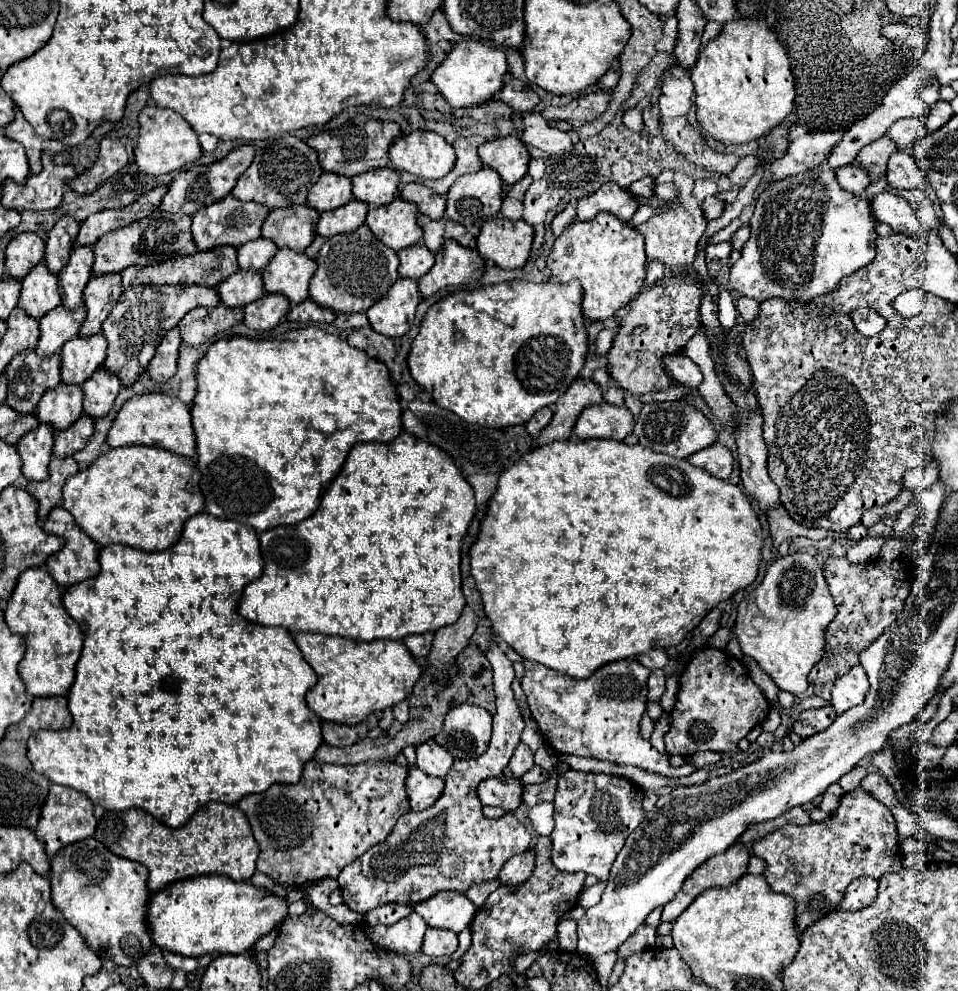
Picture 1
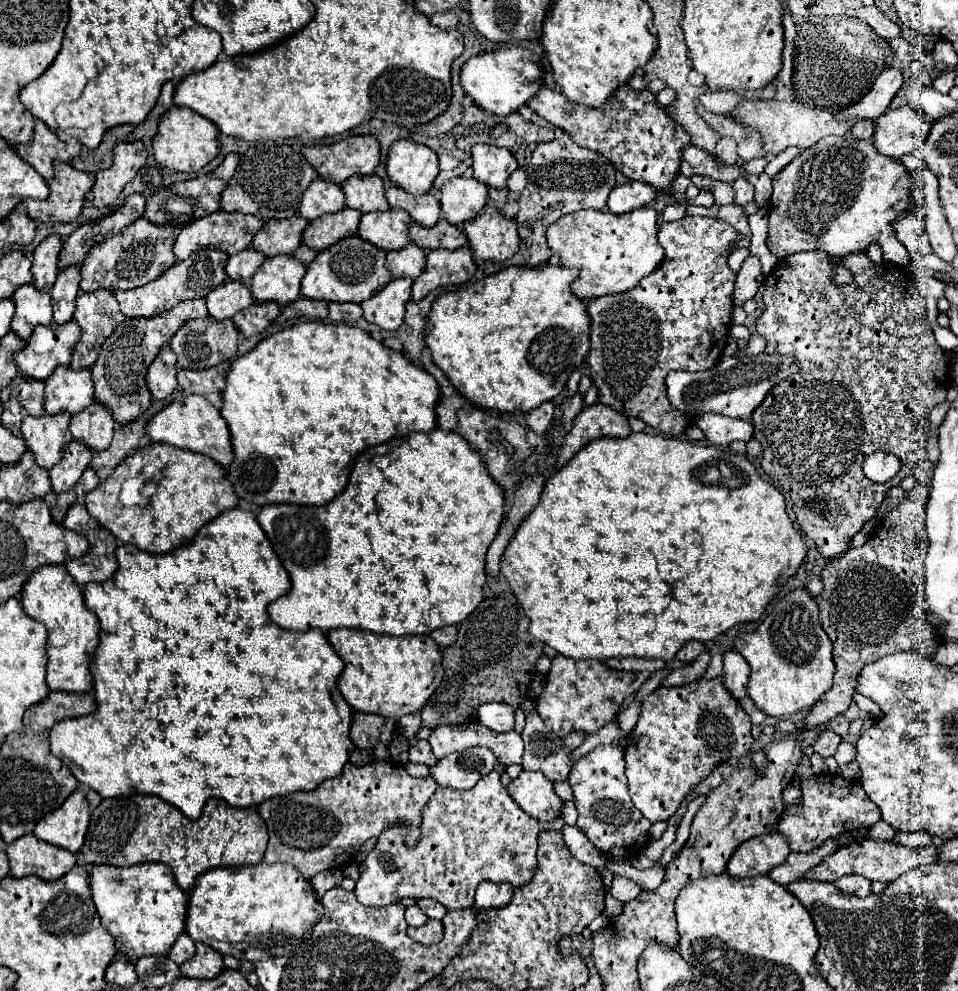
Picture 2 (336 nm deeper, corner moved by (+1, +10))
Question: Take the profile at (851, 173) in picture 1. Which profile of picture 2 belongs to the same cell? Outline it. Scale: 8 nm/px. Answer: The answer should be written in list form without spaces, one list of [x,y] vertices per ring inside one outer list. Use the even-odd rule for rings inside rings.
[[[858,120],[858,122],[852,126],[850,132],[852,132],[854,138],[868,140],[868,138],[872,138],[872,134],[874,134],[874,122],[872,122],[872,120]]]

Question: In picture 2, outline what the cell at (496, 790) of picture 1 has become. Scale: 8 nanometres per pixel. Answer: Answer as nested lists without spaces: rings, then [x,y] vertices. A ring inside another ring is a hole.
[[[522,770],[520,776],[510,782],[508,794],[528,816],[542,822],[558,818],[564,804],[564,800],[556,796],[552,782],[540,772]]]

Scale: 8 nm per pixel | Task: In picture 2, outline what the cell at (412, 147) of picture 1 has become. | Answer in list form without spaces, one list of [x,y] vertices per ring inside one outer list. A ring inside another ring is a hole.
[[[398,140],[388,150],[386,172],[390,182],[408,194],[428,194],[440,172],[438,156],[428,146]]]

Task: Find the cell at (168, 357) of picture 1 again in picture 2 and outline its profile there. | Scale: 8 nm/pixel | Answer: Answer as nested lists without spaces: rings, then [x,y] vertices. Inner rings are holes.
[[[164,346],[160,350],[160,354],[156,356],[156,360],[150,364],[148,374],[146,374],[146,384],[148,384],[154,400],[166,400],[178,386],[176,356],[168,346]]]

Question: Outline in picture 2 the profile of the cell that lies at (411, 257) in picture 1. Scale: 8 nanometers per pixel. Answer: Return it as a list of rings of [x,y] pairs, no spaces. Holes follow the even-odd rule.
[[[408,244],[402,250],[396,252],[388,252],[386,254],[386,264],[388,270],[392,272],[394,278],[416,278],[424,272],[426,266],[426,252],[422,248],[418,248],[416,244]]]

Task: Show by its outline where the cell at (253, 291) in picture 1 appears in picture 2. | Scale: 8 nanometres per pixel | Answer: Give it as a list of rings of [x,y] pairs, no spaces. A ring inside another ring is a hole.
[[[226,280],[218,288],[214,288],[206,296],[208,304],[208,314],[214,320],[226,320],[232,318],[236,312],[248,308],[254,302],[250,288],[244,282],[238,280]]]

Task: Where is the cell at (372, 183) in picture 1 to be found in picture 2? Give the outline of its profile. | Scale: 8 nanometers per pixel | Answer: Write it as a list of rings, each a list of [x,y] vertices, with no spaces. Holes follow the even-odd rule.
[[[376,174],[370,176],[352,176],[342,184],[342,190],[346,194],[346,206],[360,210],[362,214],[366,212],[376,212],[376,210],[388,210],[388,202],[384,198],[386,186],[384,180],[378,178]]]

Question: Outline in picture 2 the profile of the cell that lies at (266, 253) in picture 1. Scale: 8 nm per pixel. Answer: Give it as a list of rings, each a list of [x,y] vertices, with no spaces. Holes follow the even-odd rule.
[[[246,248],[246,252],[238,252],[238,254],[234,254],[234,256],[228,258],[226,274],[232,280],[248,282],[262,262],[264,262],[264,254],[262,252],[258,252],[254,248]]]

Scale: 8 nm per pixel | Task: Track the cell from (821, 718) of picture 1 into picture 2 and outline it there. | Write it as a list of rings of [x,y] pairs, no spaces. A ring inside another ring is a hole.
[[[824,730],[814,744],[814,752],[818,752],[820,756],[834,756],[840,742],[842,742],[842,738],[838,734],[834,734],[830,730]]]

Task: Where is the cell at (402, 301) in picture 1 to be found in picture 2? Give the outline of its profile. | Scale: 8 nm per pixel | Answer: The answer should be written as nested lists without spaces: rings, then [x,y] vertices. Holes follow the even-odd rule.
[[[392,278],[382,292],[360,304],[364,318],[382,330],[398,330],[404,320],[404,306],[410,300],[410,286],[410,278]]]

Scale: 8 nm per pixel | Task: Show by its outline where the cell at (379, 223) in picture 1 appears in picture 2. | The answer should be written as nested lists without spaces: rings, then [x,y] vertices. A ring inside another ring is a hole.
[[[386,210],[386,212],[368,212],[362,214],[358,236],[370,240],[384,252],[402,250],[410,244],[408,226],[412,218],[404,210]]]

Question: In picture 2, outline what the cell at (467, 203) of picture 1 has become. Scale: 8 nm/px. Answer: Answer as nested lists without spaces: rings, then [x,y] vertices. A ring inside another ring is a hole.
[[[452,178],[440,190],[440,208],[448,222],[462,226],[486,206],[488,188],[476,178]]]

